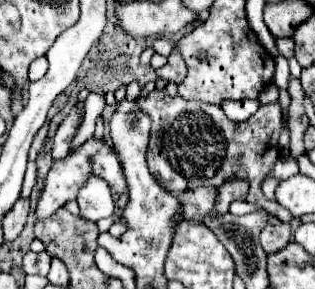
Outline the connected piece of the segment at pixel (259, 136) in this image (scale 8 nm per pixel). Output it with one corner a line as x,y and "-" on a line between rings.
164,89
138,97
138,107
152,119
150,141
148,141
148,169
156,177
158,185
166,191
184,191
200,185
220,187
228,179
246,179
250,191
244,201
262,207
276,219
290,223
292,213
286,211
278,201
268,201
260,189
262,179
274,169
280,157
280,131
282,131
282,107
280,103
262,105
248,121
230,121
220,105
204,101
188,101
180,95
170,97

